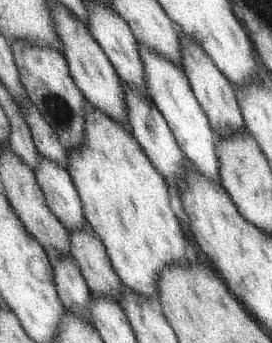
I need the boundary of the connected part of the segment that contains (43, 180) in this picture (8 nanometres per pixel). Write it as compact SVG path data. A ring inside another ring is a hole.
M41 157L34 174L45 196L47 207L65 229L73 232L79 228L87 228L88 223L81 208L81 200L68 170L58 166L54 161Z

